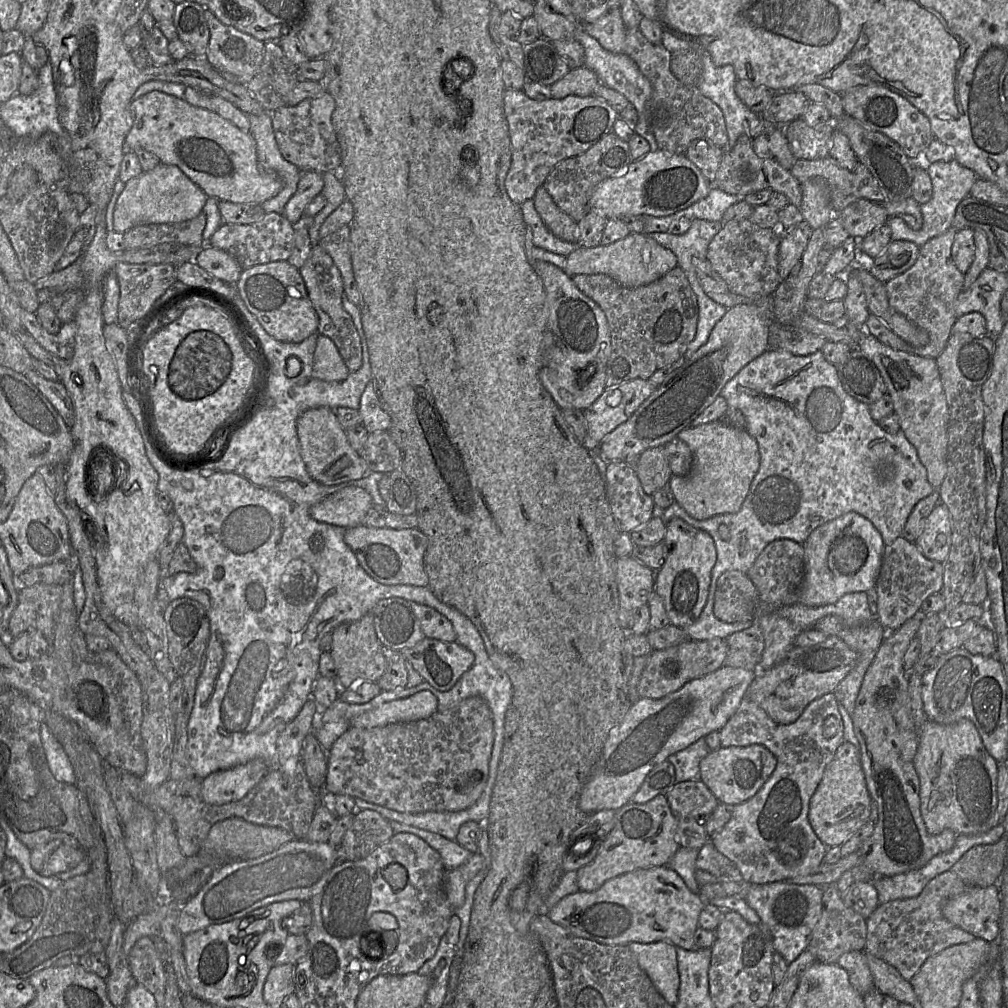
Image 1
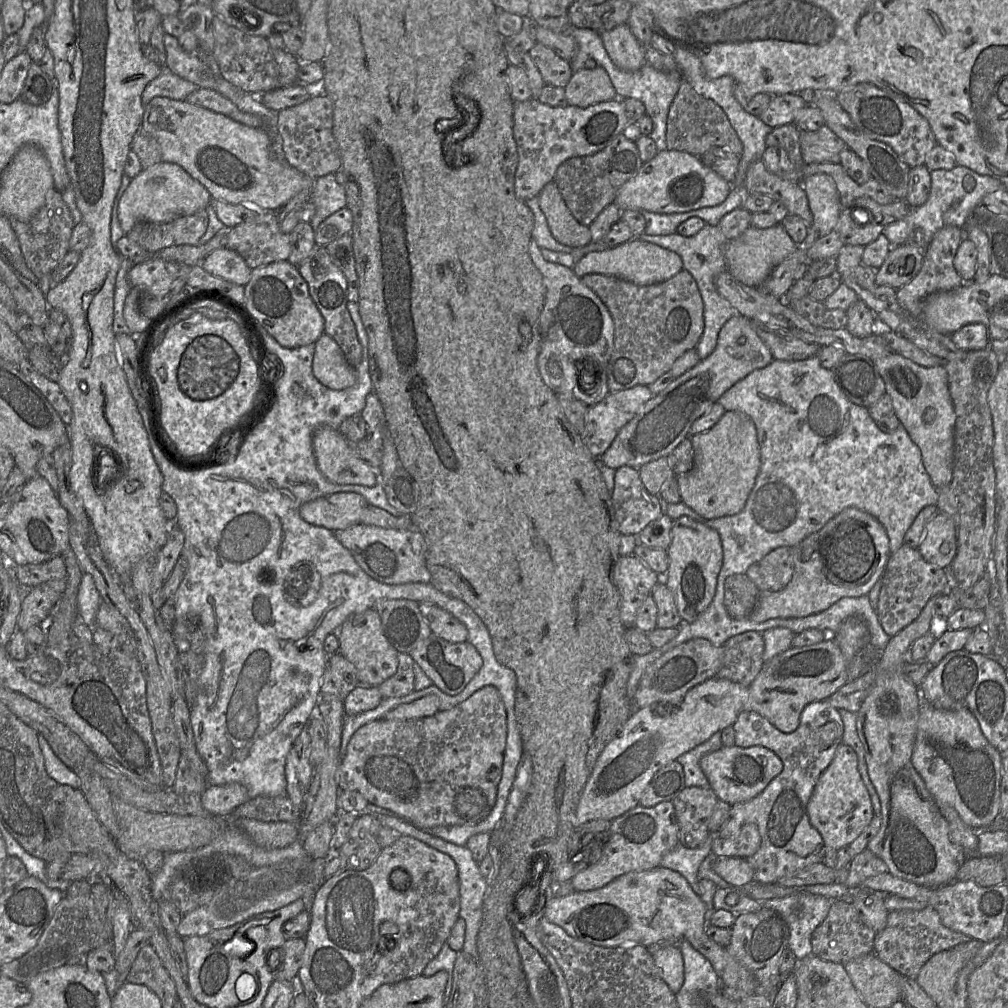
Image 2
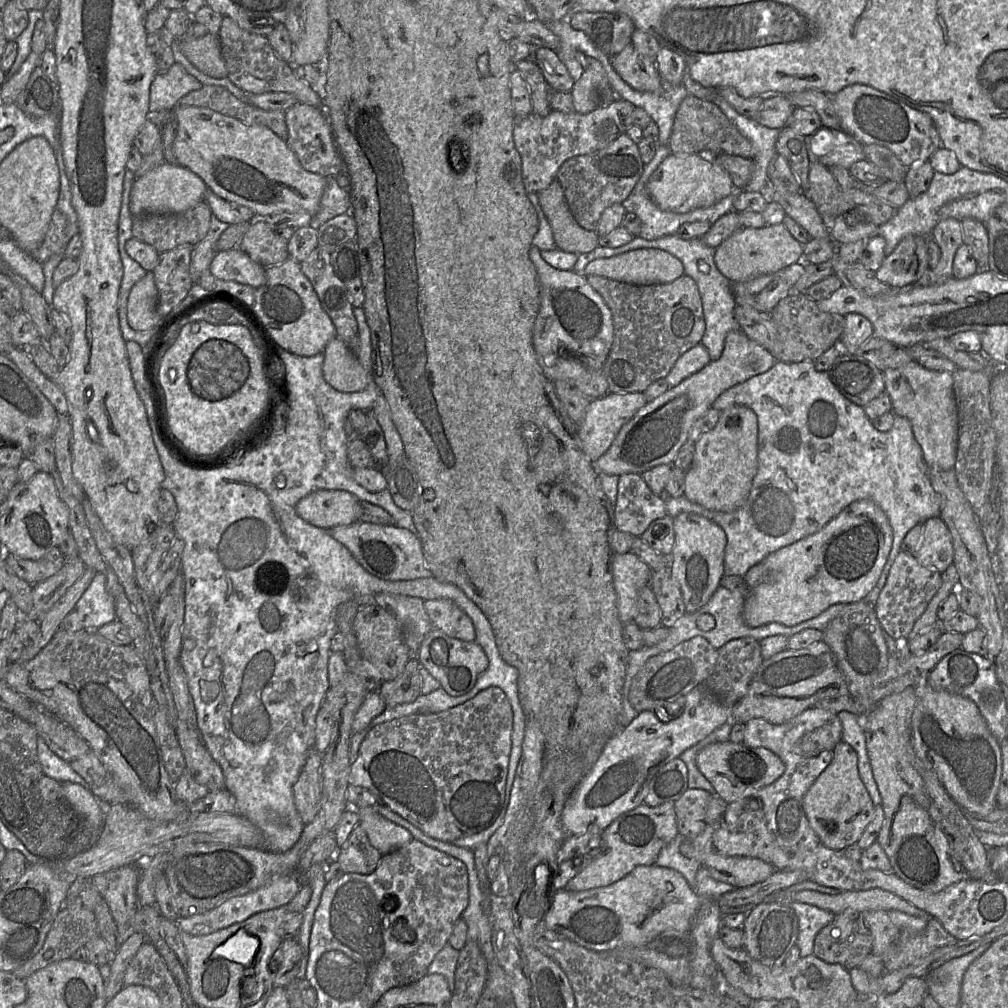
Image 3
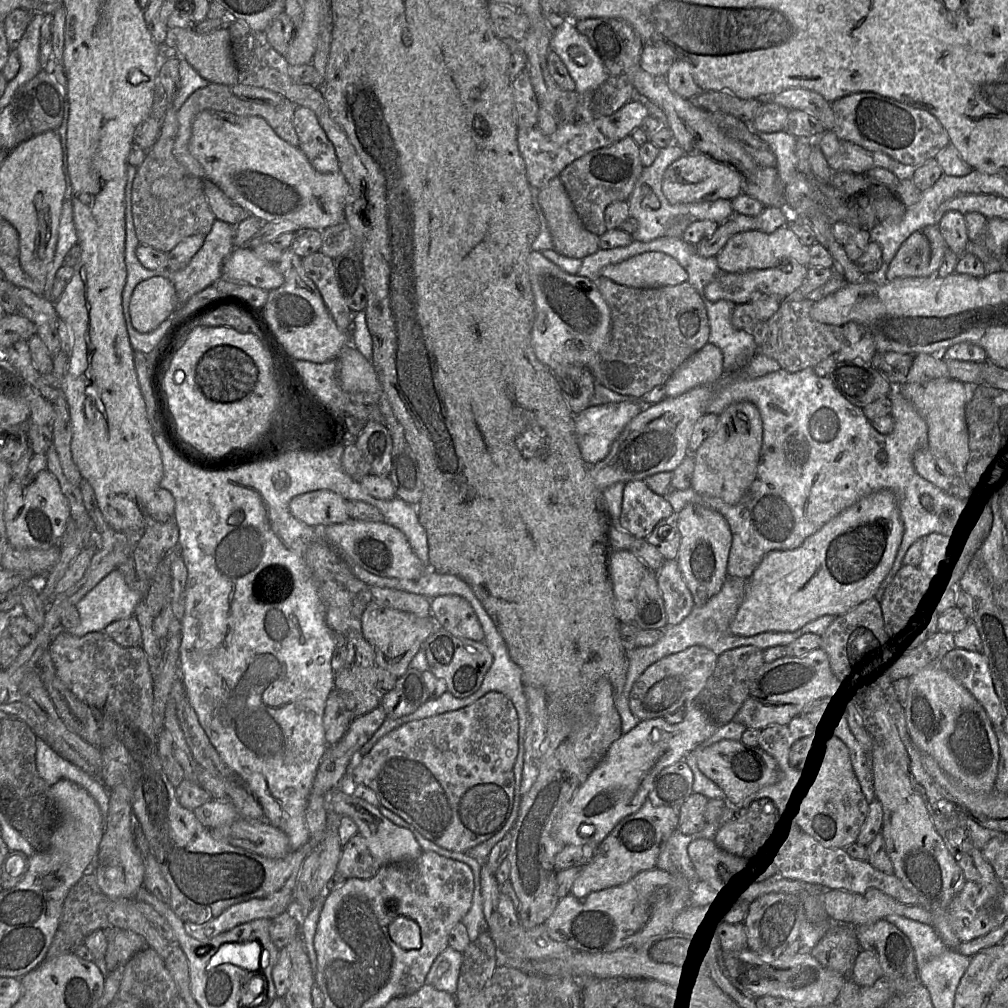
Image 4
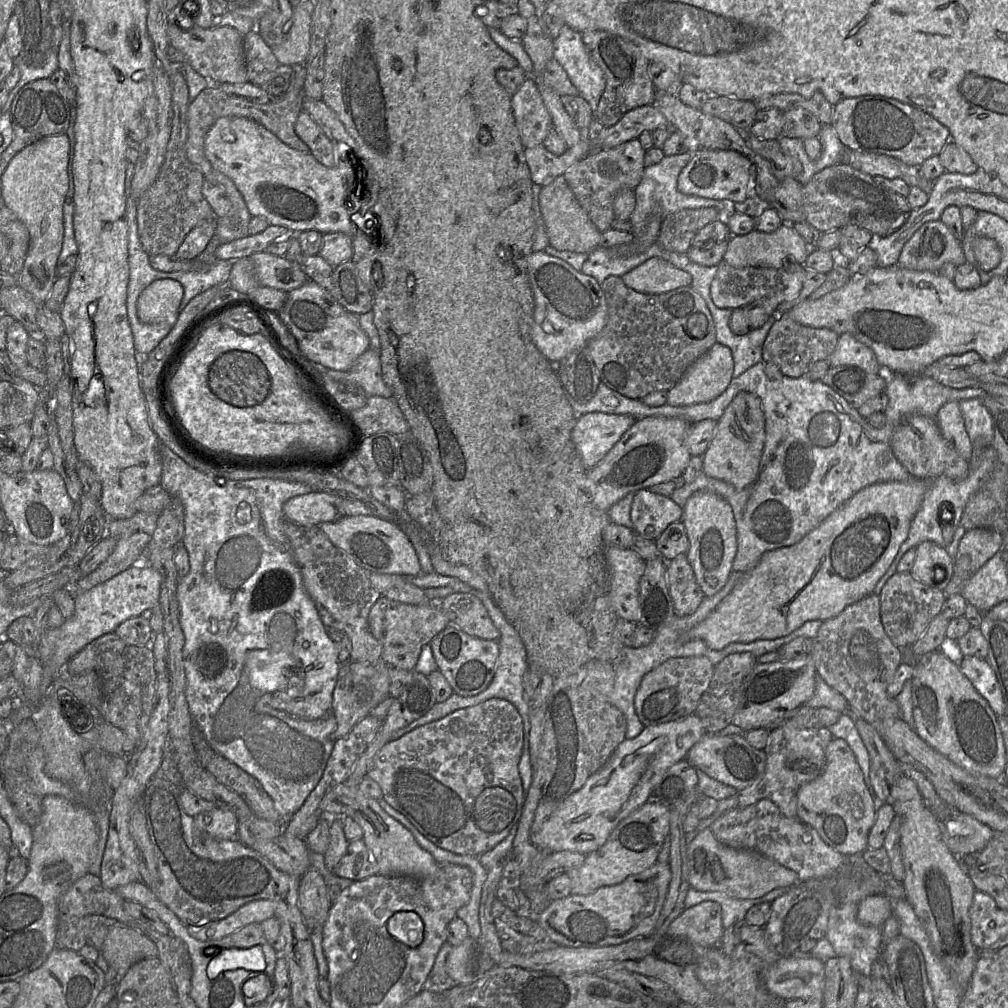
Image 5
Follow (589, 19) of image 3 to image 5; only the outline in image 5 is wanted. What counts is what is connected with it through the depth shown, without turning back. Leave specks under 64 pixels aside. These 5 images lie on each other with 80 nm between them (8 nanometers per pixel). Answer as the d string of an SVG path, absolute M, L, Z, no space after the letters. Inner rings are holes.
M590 30L581 33L584 45L592 60L602 69L606 85L594 111L594 119L604 127L615 125L622 116L639 106L652 104L655 100L656 89L650 78L648 66L650 61L641 53L640 49L631 41L603 30Z

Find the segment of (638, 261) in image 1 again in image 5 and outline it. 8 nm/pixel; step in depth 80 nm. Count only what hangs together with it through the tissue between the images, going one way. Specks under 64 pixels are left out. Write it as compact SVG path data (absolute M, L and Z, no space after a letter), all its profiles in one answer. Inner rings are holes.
M652 257L621 276L624 284L640 293L661 294L683 286L690 286L690 274L668 261Z

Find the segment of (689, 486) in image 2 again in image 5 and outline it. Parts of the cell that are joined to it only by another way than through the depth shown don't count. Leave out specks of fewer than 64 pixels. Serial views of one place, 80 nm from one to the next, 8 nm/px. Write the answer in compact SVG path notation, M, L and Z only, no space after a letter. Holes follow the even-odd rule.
M739 392L717 421L715 433L702 456L702 471L742 489L757 475L764 441L765 417L760 398L753 393Z

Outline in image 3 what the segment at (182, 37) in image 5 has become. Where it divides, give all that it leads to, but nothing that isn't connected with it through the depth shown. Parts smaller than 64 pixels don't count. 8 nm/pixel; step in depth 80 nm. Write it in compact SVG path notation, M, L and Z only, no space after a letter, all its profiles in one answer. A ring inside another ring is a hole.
M206 33L199 38L179 39L181 51L200 71L214 78L227 77L227 68L217 34Z

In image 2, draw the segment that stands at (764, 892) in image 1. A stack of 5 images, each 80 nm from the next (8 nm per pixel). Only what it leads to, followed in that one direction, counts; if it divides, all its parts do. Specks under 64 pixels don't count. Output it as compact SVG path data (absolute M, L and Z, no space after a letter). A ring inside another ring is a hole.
M798 891L788 897L759 902L762 902L762 907L778 912L788 924L788 949L795 954L797 960L811 955L812 934L827 917L831 899L807 891Z

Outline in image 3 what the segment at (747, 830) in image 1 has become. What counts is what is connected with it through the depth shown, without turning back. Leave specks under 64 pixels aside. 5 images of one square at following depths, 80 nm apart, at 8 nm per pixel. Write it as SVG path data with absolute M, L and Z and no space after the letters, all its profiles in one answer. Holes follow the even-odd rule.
M812 706L795 716L790 721L775 725L763 718L754 718L744 724L743 742L751 748L766 748L777 755L785 765L784 773L769 786L759 789L748 798L730 803L722 816L722 826L735 825L739 816L746 810L751 800L758 800L764 812L768 831L773 835L779 847L788 854L811 852L820 843L820 839L809 825L803 808L803 799L815 780L831 763L833 749L825 750L818 755L809 756L800 747L804 735L821 726L828 726L832 738L833 749L841 741L842 726L839 717L825 709Z

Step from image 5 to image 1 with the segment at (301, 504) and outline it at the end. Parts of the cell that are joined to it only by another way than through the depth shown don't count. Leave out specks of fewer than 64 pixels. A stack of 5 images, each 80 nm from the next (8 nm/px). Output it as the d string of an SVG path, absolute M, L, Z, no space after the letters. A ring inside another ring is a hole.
M350 485L311 506L309 514L317 522L348 529L364 525L367 513L373 507L367 491Z

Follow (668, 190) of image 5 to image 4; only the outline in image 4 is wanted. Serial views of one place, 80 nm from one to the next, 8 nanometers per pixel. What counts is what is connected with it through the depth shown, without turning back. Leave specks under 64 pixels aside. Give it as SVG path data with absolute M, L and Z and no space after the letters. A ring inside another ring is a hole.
M672 145L659 149L659 154L652 165L644 167L643 171L635 183L634 189L629 197L629 214L638 221L638 228L632 234L633 240L648 242L654 239L664 237L665 232L669 230L676 222L695 218L697 220L711 220L718 224L729 220L734 214L731 201L726 199L717 199L715 201L698 203L670 203L662 192L662 180L666 169L677 159L685 155L686 152L678 145Z

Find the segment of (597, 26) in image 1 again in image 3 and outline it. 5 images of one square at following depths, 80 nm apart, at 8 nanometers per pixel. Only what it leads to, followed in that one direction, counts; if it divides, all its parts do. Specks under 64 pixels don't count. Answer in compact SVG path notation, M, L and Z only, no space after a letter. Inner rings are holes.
M632 44L610 58L614 70L633 89L641 92L656 92L662 79L655 61L641 55Z

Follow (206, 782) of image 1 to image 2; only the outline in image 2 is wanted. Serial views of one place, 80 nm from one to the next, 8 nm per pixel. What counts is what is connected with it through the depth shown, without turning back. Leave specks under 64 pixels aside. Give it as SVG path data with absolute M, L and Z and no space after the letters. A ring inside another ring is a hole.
M240 783L207 786L201 796L204 809L213 816L230 818L234 810L249 799Z

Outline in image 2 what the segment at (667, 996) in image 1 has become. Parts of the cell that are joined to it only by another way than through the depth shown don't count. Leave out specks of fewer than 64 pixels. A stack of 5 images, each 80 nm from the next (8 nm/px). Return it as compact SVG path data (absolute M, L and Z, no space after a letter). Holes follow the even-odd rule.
M661 944L647 948L660 976L676 994L684 982L684 961L680 949L675 944Z

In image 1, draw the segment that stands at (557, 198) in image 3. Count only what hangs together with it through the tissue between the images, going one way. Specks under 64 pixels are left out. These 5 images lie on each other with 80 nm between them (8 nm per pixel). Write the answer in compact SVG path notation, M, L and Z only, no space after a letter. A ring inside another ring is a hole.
M545 187L537 189L533 200L536 211L555 236L567 242L578 242L577 222L556 205Z

